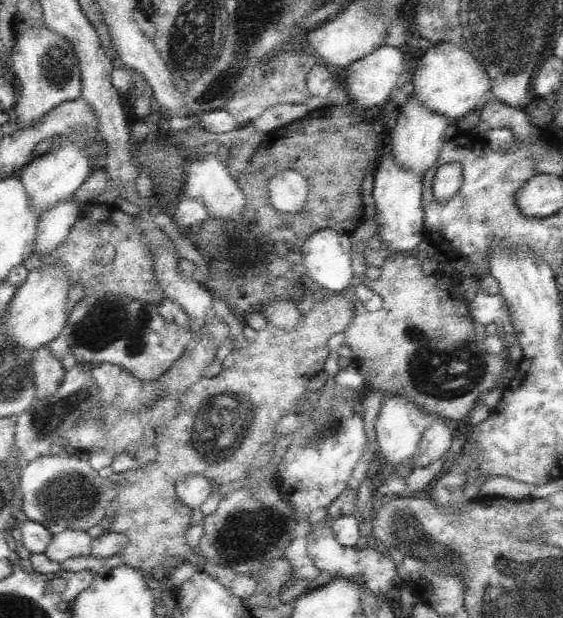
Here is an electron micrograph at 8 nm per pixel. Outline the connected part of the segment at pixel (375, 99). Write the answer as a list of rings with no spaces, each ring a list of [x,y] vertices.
[[[380,46],[368,55],[350,63],[346,69],[349,101],[362,109],[386,103],[390,99],[390,93],[397,88],[398,77],[403,75],[406,61],[408,59],[404,59],[398,47]]]

